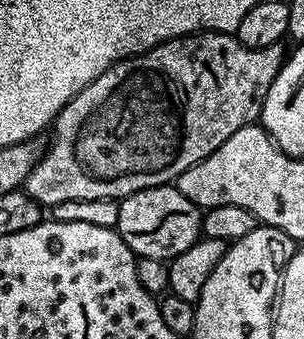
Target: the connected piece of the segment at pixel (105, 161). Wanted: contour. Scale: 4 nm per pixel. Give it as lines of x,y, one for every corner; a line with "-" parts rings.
198,32
187,34
184,38
170,38
167,42
160,42
158,46
148,50
146,54
134,54
131,58
117,62
111,68
107,68
107,72
103,72
98,78
91,80
91,84
87,84
87,88
78,92
57,113
51,123
53,146
46,145
44,147
40,162
35,164
35,168
27,176
23,187
25,193
31,195
43,208
52,208
64,202
73,202
76,198
79,200
99,200
100,198
120,200
152,186
164,186
172,183
180,174
187,172
187,168
191,168
195,163
211,156
211,152
215,152
215,148
219,148
219,144
223,144
223,140
235,136
235,132
239,132
239,128
254,125
260,119
267,92
287,57
287,50
284,50
283,47
281,42
276,42
271,44
271,48
247,48
242,46
241,41
233,34

